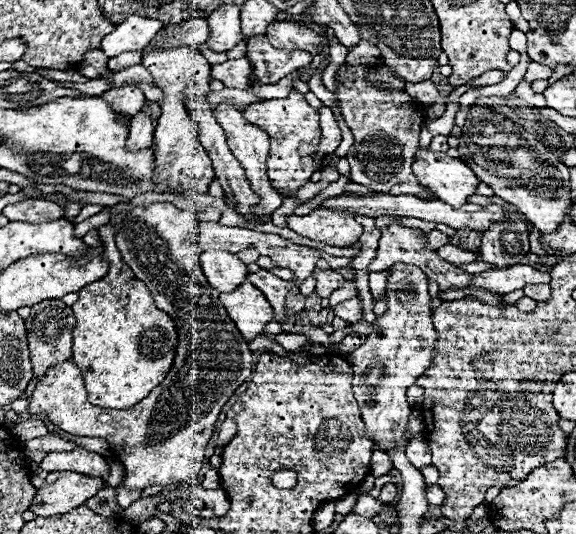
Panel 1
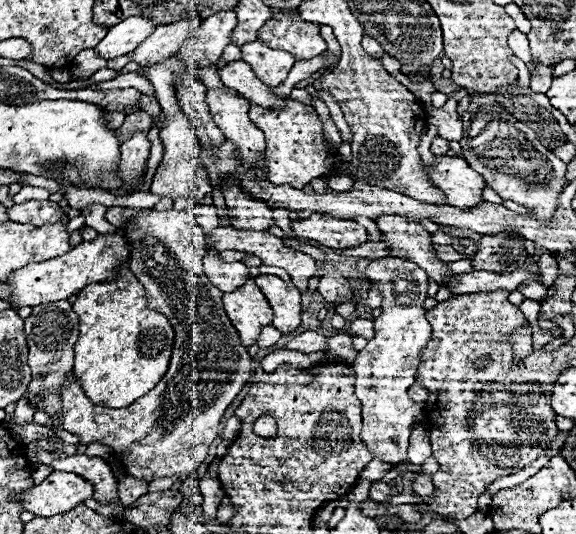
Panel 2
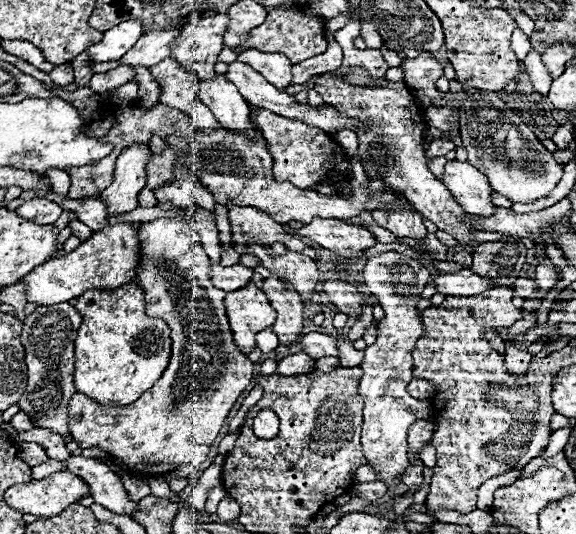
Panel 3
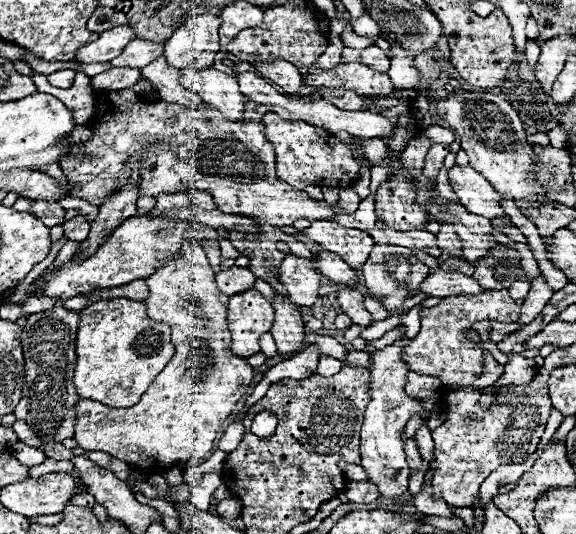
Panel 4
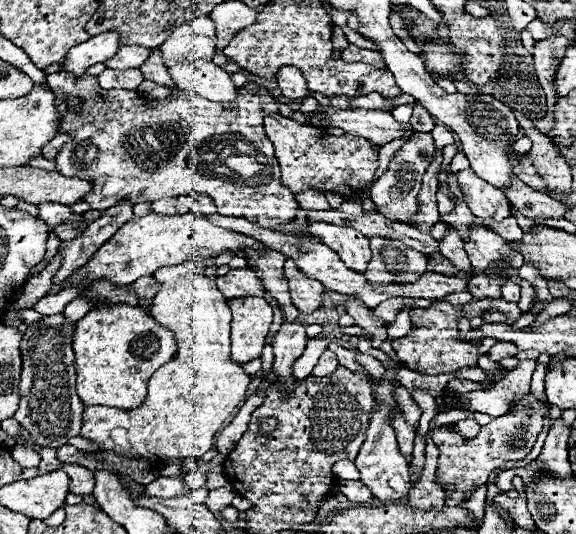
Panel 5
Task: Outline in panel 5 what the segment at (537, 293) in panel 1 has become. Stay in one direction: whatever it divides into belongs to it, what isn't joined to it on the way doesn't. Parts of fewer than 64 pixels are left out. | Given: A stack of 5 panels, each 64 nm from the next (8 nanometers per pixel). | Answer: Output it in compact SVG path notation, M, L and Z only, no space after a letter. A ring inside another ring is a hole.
M508 282L508 284L502 288L502 296L508 298L508 302L518 302L518 300L520 300L520 292L522 292L522 286L516 284L516 282Z

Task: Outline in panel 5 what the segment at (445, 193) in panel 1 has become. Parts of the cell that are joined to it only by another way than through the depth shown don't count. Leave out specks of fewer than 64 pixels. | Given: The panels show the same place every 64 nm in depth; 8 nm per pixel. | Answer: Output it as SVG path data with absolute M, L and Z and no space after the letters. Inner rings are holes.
M470 168L460 170L454 176L462 190L464 202L468 204L474 216L494 218L494 220L502 220L510 216L510 202L506 200L502 190L496 190L496 186L484 182Z

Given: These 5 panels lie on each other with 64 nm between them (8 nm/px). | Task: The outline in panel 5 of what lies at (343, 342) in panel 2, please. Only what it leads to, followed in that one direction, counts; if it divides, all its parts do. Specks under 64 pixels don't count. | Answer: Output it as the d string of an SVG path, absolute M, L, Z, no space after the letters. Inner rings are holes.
M358 352L358 354L356 354L356 362L358 362L360 366L364 366L364 368L366 368L366 372L368 372L372 378L380 378L380 376L384 374L382 364L380 364L374 356L368 356L368 354Z

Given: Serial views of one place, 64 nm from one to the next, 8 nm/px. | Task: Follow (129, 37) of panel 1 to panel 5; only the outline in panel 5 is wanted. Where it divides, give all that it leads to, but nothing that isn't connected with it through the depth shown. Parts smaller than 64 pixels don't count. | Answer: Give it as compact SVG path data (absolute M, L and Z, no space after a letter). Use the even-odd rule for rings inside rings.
M104 32L104 34L92 36L88 42L82 42L68 52L68 58L66 58L62 70L70 72L74 76L82 76L88 66L106 62L108 58L116 56L118 48L120 48L118 32Z

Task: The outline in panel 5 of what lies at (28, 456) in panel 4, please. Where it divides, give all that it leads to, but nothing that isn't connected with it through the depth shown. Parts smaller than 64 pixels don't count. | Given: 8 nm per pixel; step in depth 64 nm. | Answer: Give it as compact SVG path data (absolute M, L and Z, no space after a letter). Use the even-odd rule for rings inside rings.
M14 444L12 450L10 450L10 454L12 454L12 458L14 458L20 466L24 466L24 468L34 468L34 466L38 466L40 460L42 460L38 452L34 452L34 450L26 448L26 446L20 446L20 444Z

